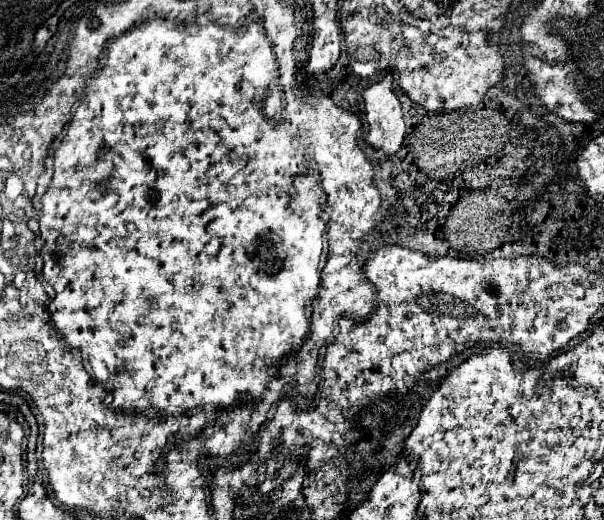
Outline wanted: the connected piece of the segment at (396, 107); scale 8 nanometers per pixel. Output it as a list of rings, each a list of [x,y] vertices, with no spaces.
[[[385,76],[363,92],[365,120],[369,124],[365,142],[385,154],[395,154],[405,136],[401,104],[391,90],[391,82],[391,76]]]

